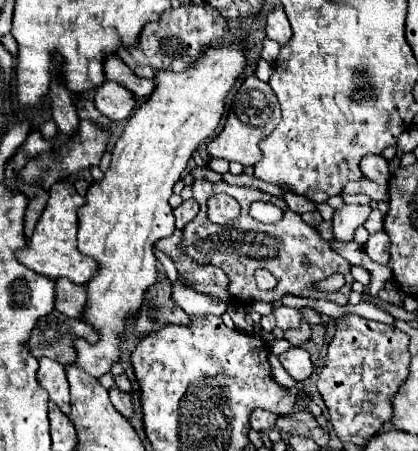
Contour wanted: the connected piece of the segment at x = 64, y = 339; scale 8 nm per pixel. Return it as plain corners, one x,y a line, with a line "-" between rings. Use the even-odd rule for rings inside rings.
54,310
50,312
50,316
44,316
42,320
38,320
36,328
30,334
28,348
30,348
30,354
36,358
46,356
64,366
70,366
74,362
72,340
80,334
90,342
98,340
98,336
90,330
90,326
86,326
76,318
66,320
66,316

